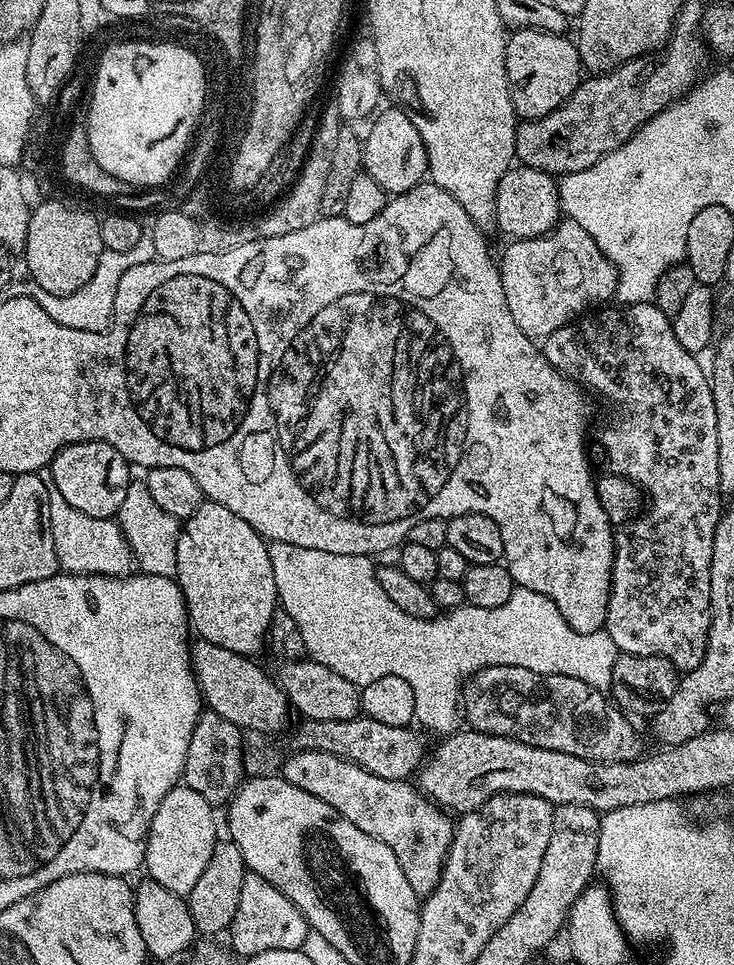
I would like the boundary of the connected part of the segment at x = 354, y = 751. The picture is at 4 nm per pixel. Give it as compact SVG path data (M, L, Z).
M363 714L354 720L321 720L301 719L292 740L299 750L322 750L326 754L334 754L338 758L346 758L366 770L370 774L378 774L378 778L391 780L408 780L415 777L426 759L424 740L415 727L388 726L374 721Z

